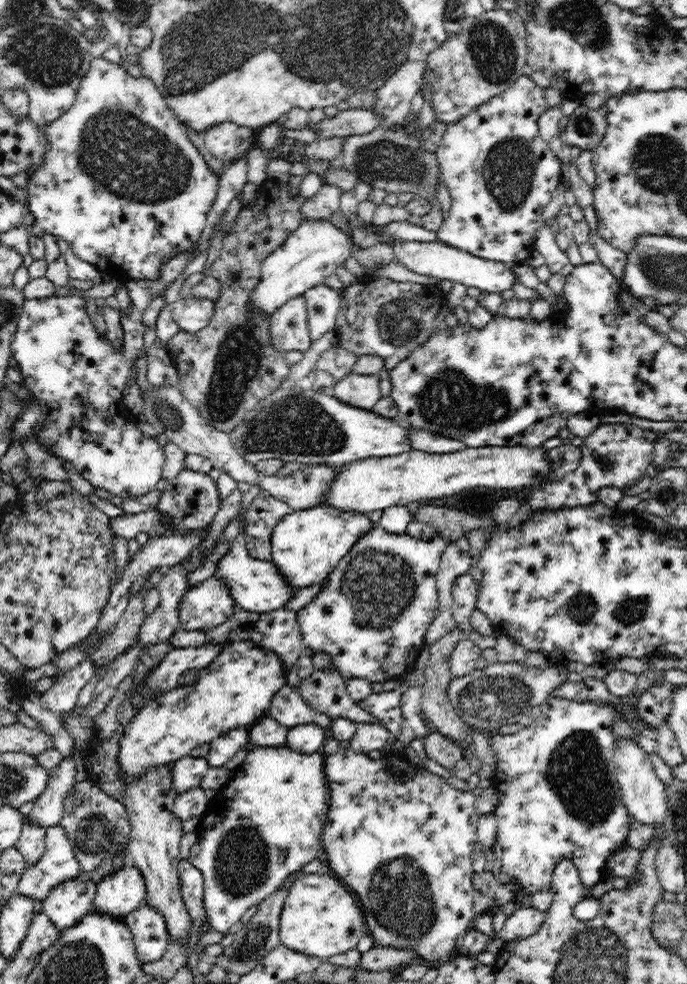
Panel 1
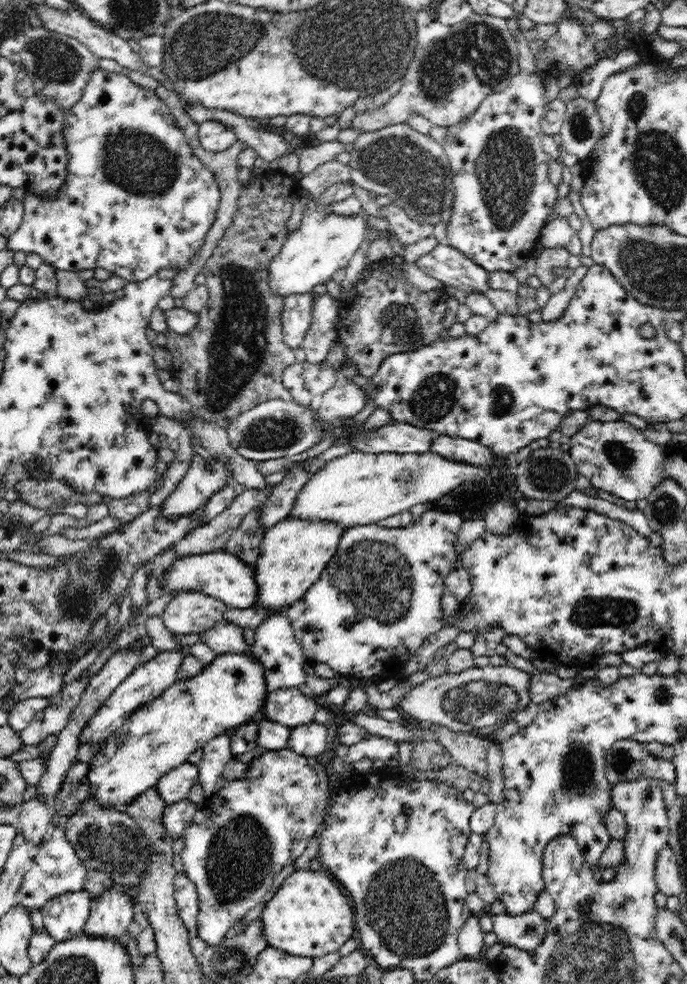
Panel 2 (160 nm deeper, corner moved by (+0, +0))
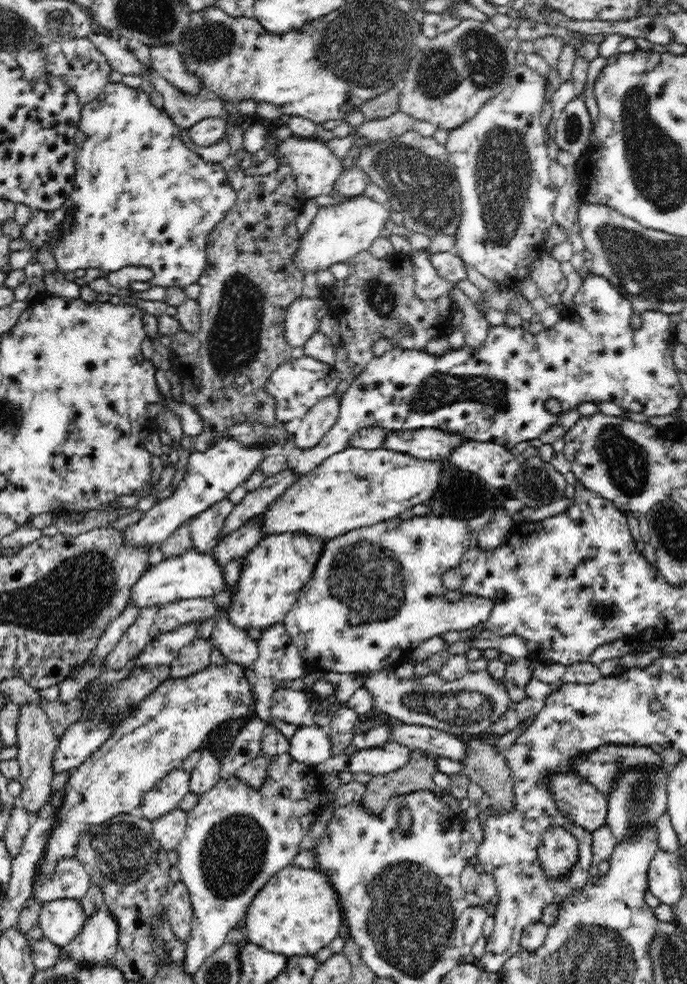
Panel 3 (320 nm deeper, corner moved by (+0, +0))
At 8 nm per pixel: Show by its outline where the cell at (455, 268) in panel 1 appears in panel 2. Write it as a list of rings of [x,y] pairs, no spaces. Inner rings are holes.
[[[436,245],[432,252],[417,260],[417,266],[428,276],[442,281],[444,286],[456,286],[468,293],[488,289],[488,272],[451,246]]]

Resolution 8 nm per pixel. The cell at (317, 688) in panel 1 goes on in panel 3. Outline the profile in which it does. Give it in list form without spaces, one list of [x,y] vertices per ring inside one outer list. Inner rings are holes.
[[[401,723],[391,726],[390,729],[392,740],[410,747],[413,751],[427,751],[463,764],[467,753],[467,741],[462,737],[422,725]]]

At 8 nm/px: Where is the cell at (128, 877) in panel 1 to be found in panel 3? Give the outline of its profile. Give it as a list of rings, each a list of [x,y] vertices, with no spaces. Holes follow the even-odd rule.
[[[106,908],[100,909],[87,919],[80,934],[70,944],[61,947],[61,953],[80,967],[107,967],[115,959],[117,932],[116,919]]]

